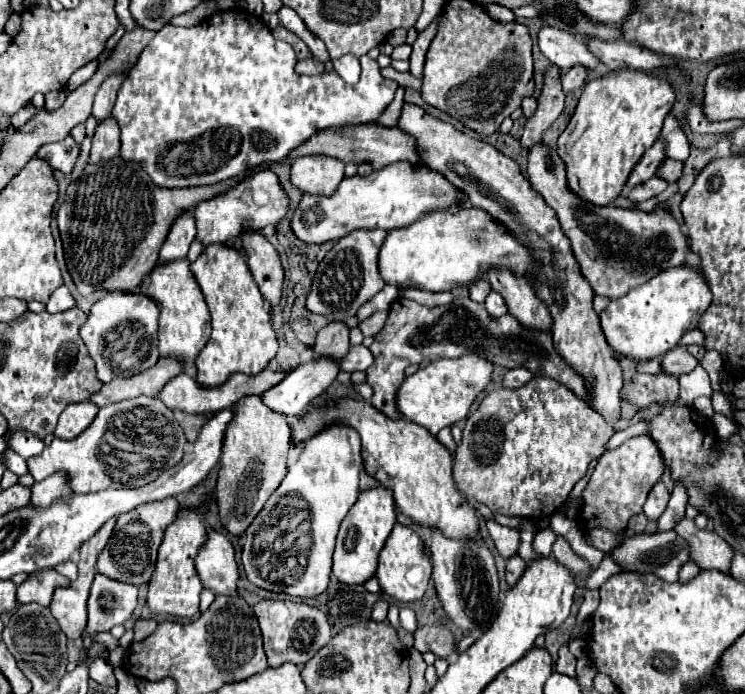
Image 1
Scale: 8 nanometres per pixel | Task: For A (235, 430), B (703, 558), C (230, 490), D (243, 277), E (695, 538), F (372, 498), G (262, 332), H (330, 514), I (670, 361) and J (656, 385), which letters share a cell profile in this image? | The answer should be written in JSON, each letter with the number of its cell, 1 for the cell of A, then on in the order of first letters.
{"A":1,"B":2,"C":1,"D":3,"E":2,"F":4,"G":3,"H":5,"I":6,"J":7}

